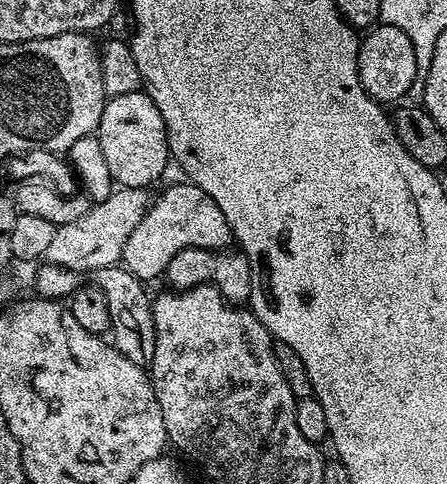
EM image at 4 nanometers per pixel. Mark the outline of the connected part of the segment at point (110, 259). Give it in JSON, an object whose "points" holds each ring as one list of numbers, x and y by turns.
{"points":[[115,188,111,194,100,202,94,203,85,216,77,216,70,224,61,224,53,232,45,258,50,265,69,268,76,272,94,272,110,266,120,265,125,248,125,240,133,233,133,228,141,222,148,206,151,205,152,195,144,188]]}

